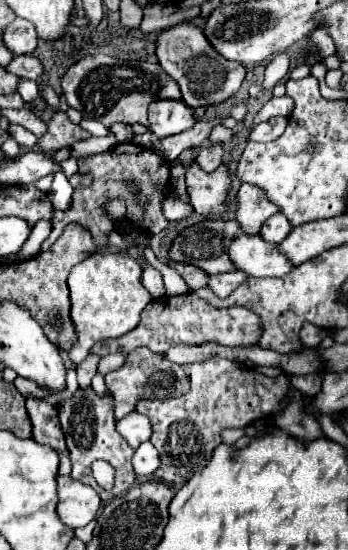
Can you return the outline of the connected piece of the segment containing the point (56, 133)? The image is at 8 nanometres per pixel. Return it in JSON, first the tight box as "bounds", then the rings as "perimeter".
{"bounds":[38,112,90,152],"perimeter":[[[56,112],[50,116],[50,120],[46,122],[48,130],[44,136],[38,138],[38,146],[44,152],[52,152],[52,150],[60,150],[60,148],[68,148],[74,142],[80,140],[88,140],[90,134],[86,130],[82,130],[78,124],[72,124],[66,116],[66,112]]]}

